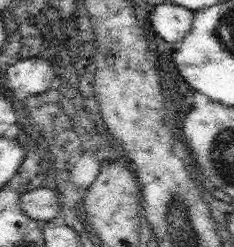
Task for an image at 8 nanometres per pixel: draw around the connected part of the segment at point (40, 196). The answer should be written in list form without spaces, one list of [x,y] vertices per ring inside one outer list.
[[[38,187],[22,193],[21,207],[25,215],[43,224],[61,214],[61,205],[57,201],[56,191]]]

